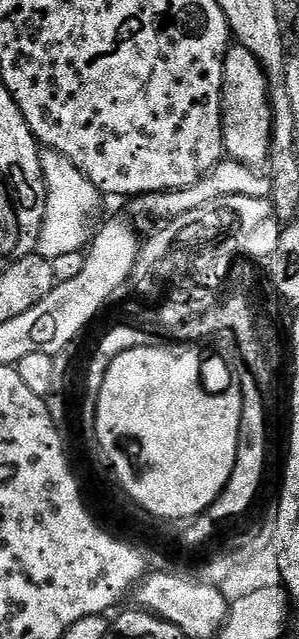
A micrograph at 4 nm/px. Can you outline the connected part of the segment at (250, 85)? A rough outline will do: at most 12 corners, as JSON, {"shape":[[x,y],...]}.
{"shape":[[244,46],[226,51],[222,146],[261,169],[270,159],[266,72]]}

